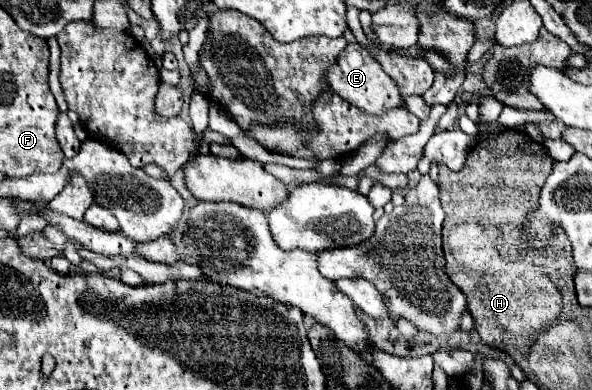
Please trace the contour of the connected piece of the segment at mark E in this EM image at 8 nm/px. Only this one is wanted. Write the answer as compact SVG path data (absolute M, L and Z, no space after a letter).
M357 42L349 44L345 48L345 52L341 52L337 66L329 68L327 80L329 80L329 86L333 92L337 92L343 100L347 100L349 104L361 108L363 112L367 112L371 116L381 116L387 110L405 106L405 100L399 92L399 86L383 72L381 64Z

